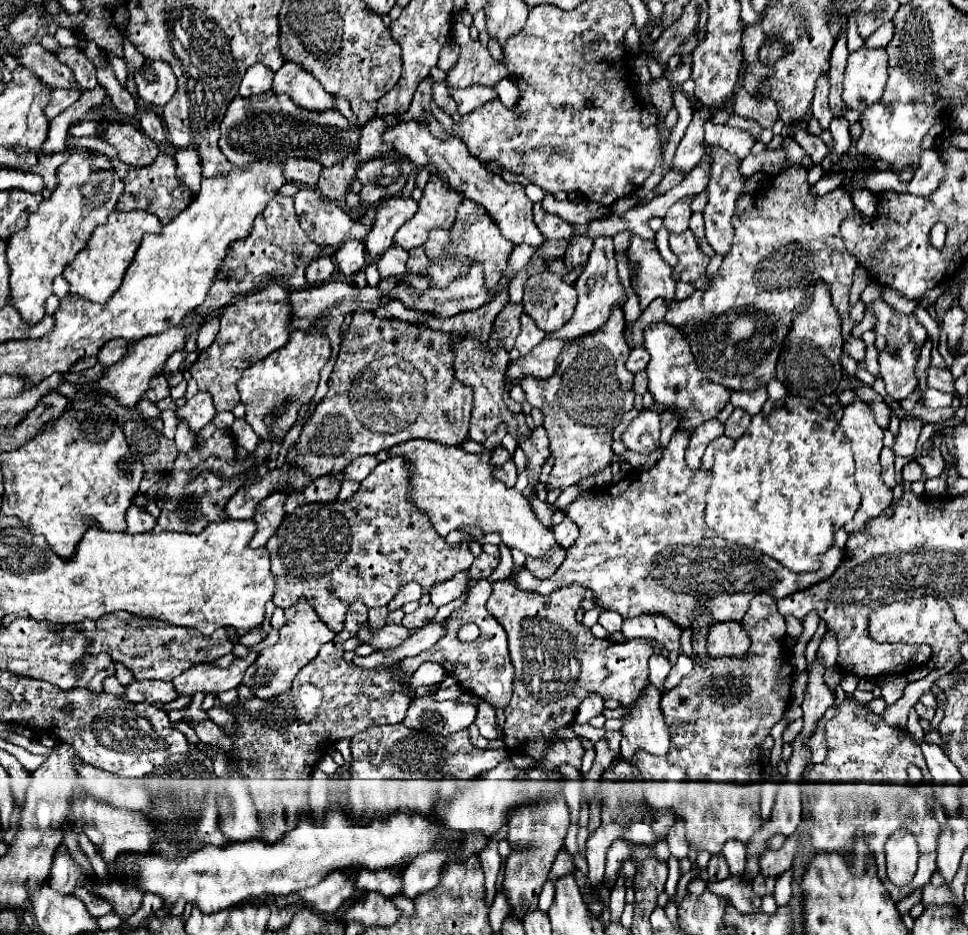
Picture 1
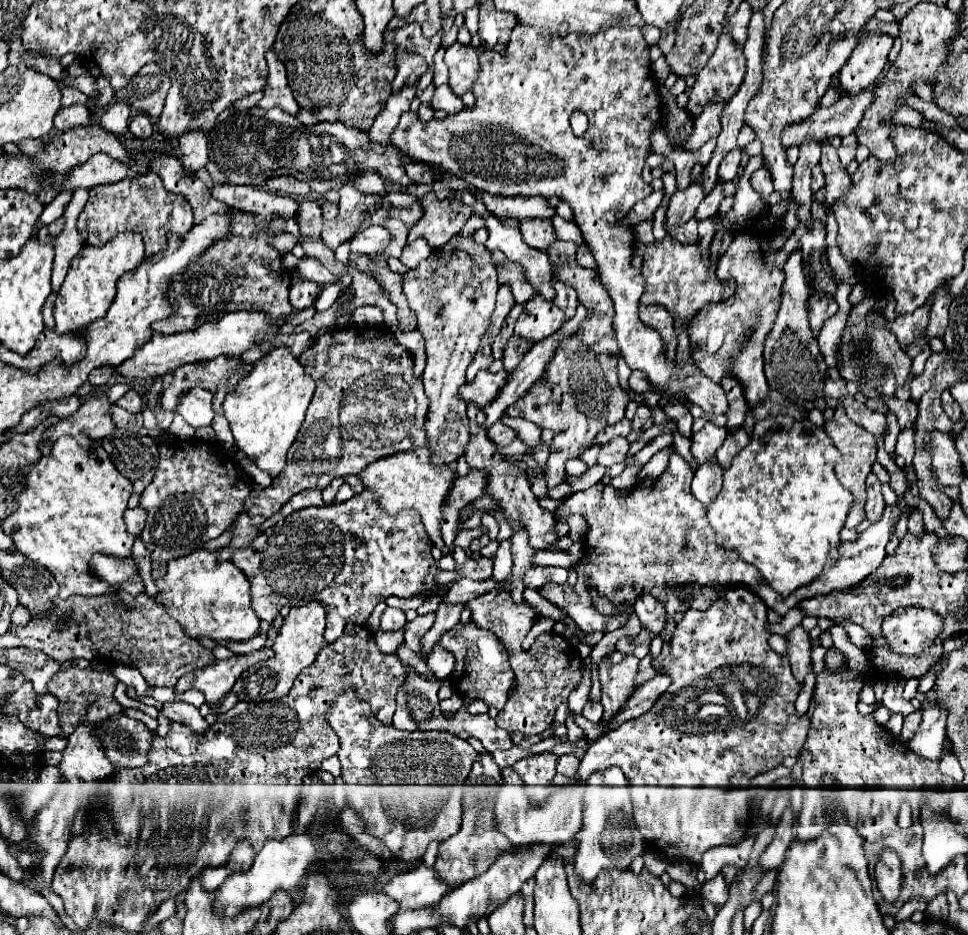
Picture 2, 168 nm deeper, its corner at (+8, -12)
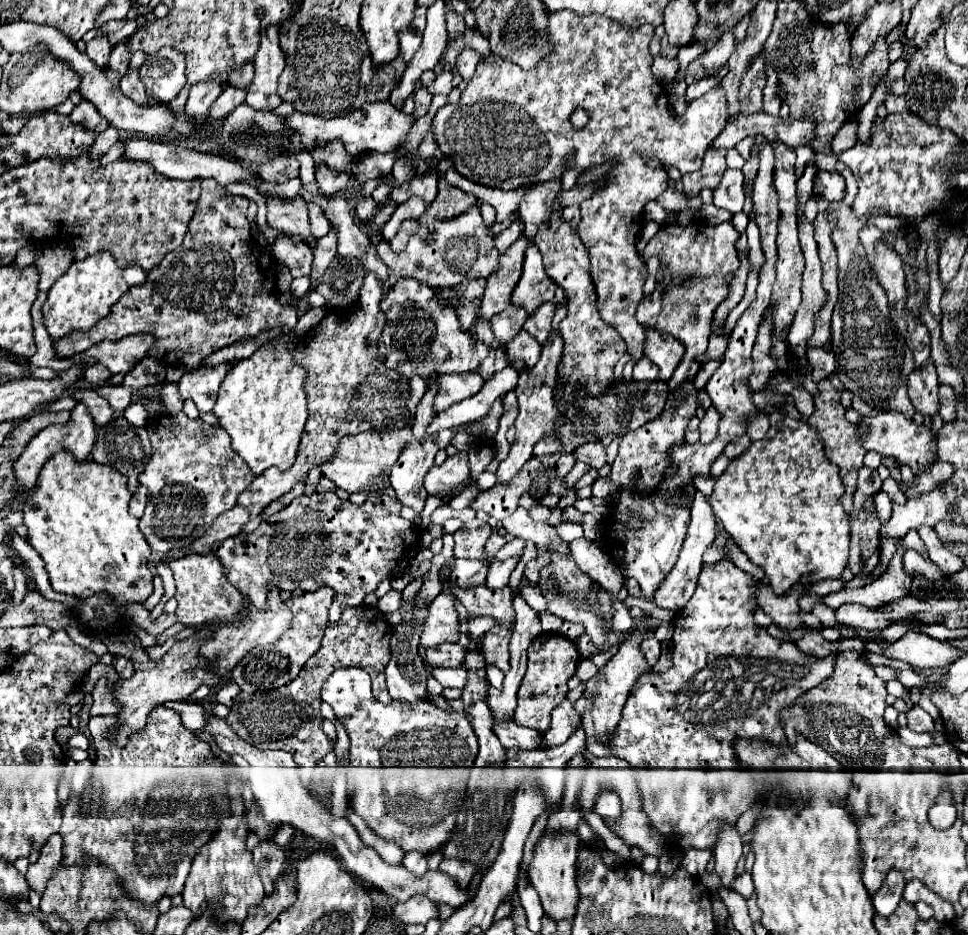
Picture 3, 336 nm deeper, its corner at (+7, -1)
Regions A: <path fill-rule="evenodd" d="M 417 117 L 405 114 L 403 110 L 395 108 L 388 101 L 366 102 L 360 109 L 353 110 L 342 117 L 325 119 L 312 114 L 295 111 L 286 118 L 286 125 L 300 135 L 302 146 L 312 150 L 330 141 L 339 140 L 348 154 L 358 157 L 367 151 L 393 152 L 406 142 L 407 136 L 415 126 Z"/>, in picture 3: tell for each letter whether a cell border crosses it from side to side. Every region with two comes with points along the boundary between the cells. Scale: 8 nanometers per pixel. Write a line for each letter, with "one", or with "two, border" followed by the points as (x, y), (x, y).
A: one

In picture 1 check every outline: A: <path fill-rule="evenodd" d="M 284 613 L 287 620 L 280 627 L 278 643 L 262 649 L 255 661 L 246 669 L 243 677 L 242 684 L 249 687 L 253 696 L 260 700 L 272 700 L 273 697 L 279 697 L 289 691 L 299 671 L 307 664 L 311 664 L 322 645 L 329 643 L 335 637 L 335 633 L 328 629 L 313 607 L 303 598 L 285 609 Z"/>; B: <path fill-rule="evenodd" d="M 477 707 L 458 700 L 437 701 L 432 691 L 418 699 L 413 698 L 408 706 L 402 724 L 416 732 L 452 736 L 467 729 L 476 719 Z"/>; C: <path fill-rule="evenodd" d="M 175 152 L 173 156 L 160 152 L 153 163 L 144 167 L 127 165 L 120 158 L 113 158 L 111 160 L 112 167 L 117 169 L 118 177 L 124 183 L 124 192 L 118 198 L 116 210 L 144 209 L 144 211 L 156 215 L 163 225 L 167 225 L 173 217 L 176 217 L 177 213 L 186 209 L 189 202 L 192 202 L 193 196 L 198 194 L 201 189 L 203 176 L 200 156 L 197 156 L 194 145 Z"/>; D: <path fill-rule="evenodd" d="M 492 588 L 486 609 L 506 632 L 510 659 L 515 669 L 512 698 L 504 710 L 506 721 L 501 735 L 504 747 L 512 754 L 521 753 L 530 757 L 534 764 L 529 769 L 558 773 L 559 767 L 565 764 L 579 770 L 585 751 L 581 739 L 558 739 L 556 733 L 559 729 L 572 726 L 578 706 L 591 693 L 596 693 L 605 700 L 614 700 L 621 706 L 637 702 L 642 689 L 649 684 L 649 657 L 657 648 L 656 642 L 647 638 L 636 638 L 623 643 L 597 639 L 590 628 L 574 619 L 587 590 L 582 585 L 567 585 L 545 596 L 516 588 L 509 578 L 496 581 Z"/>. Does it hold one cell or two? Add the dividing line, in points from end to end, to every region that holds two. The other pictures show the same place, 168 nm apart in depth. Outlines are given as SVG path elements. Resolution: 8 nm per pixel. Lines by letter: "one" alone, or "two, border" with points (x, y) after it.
A: one
B: one
C: two, border (173, 156), (175, 175), (192, 196)
D: one

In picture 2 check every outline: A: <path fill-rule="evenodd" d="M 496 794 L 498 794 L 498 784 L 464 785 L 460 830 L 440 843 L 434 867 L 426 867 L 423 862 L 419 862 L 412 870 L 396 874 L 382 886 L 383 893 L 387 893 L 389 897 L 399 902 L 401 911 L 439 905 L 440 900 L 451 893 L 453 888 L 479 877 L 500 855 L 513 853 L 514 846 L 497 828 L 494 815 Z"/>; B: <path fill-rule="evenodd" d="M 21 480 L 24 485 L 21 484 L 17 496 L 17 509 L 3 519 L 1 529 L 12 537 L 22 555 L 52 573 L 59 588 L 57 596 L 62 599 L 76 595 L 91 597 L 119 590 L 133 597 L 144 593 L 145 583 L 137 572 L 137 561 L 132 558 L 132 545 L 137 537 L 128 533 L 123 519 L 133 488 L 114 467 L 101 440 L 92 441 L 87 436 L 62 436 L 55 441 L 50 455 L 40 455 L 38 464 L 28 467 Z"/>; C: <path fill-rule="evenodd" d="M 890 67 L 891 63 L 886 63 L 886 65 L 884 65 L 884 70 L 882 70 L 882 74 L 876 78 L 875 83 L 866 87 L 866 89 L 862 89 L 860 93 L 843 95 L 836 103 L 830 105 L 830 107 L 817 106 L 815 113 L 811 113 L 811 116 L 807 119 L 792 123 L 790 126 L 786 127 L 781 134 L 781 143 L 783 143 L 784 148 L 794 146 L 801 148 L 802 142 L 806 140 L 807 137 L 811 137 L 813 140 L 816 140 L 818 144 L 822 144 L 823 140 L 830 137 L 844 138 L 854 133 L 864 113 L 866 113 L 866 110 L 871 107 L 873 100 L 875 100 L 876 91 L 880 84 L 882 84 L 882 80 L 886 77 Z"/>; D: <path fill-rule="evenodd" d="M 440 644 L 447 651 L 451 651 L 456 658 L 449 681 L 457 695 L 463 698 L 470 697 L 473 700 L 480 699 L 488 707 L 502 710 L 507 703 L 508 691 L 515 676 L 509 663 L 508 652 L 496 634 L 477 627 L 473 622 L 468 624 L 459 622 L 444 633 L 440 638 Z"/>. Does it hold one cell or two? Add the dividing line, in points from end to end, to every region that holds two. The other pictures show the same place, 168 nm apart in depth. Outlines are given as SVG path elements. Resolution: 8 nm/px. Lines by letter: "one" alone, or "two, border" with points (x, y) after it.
A: two, border (433, 868), (447, 884), (453, 887)
B: two, border (131, 558), (96, 553), (89, 563), (91, 570), (111, 584), (121, 582), (137, 573)
C: one
D: one

